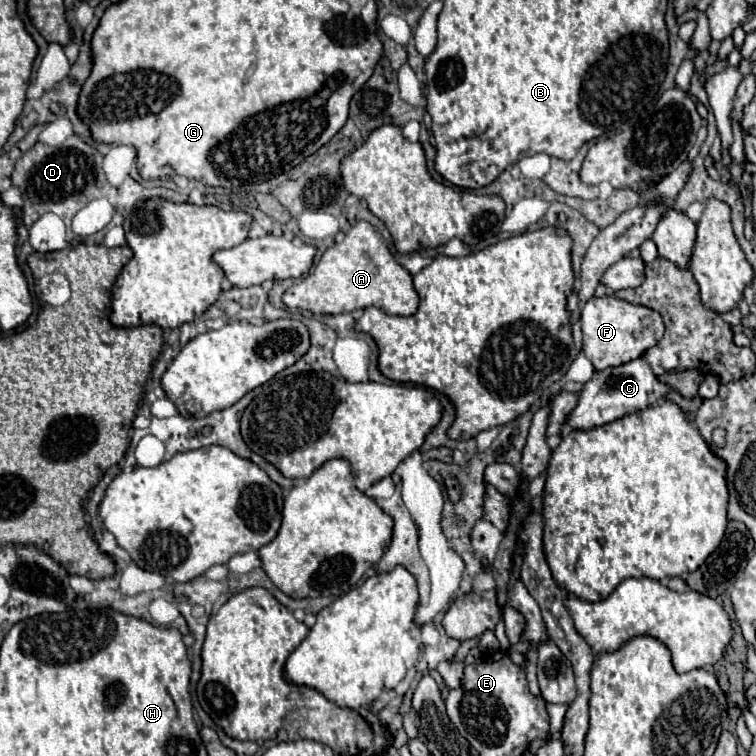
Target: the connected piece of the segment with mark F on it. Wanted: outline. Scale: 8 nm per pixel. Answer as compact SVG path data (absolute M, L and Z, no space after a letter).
M612 296L590 298L580 314L582 336L584 336L584 356L592 362L596 370L604 370L610 366L626 364L626 360L634 360L642 356L650 346L654 346L664 336L664 324L658 312L636 306L626 300L618 300Z

